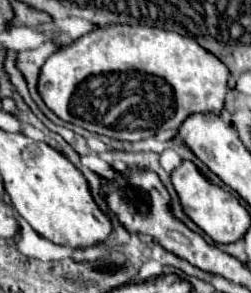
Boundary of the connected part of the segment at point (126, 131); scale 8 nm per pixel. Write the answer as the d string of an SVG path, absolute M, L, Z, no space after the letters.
M110 24L94 28L90 34L52 54L42 66L38 92L42 94L46 106L64 122L72 122L116 140L138 142L154 136L158 130L178 128L192 114L220 114L226 106L226 94L230 90L228 78L230 70L226 64L192 38L150 26Z

